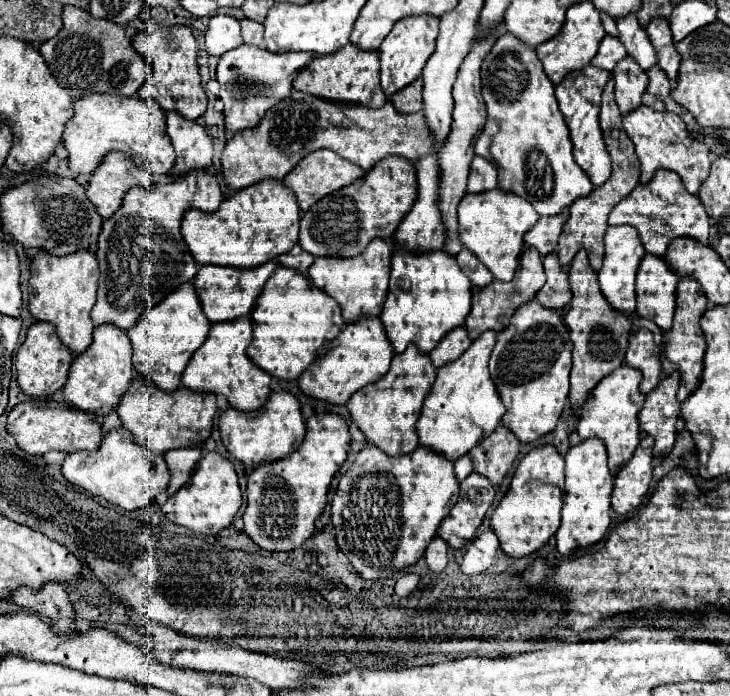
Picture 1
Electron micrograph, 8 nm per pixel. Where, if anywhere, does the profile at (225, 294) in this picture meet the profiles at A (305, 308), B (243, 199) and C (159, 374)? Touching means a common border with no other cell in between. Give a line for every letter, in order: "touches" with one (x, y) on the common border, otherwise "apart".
A: touches (261, 290)
B: touches (238, 267)
C: touches (200, 303)

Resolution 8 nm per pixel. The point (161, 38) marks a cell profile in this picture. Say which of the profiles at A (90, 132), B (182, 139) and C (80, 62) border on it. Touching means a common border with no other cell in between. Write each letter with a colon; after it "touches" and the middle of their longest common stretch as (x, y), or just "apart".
A: touches (152, 100)
B: touches (181, 114)
C: touches (148, 63)

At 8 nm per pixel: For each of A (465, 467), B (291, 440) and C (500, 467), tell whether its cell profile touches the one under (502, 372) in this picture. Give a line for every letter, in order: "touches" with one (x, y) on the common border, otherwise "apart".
A: apart
B: apart
C: touches (513, 432)

